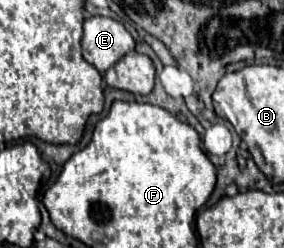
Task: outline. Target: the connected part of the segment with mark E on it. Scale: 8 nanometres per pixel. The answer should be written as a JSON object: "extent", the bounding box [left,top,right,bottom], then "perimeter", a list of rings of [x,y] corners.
{"extent":[82,16,134,72],"perimeter":[[[104,16],[84,20],[82,56],[86,62],[106,72],[118,58],[134,50],[134,38],[122,22]]]}

